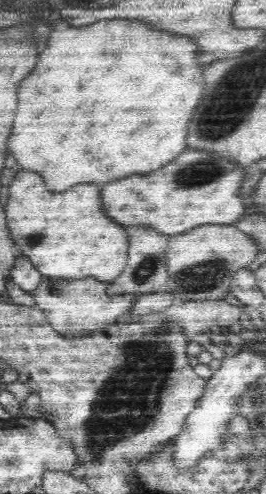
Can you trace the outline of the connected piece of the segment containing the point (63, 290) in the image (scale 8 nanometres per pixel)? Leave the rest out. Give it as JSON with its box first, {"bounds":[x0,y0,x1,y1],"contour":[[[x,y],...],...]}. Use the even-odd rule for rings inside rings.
{"bounds":[32,278,135,340],"contour":[[[91,278],[79,282],[51,282],[44,279],[32,295],[53,330],[65,339],[75,340],[113,325],[133,304],[135,297],[105,297],[107,286],[107,283],[93,282]]]}

